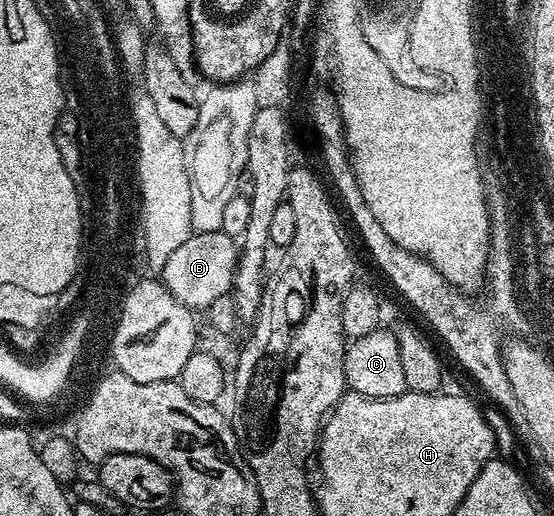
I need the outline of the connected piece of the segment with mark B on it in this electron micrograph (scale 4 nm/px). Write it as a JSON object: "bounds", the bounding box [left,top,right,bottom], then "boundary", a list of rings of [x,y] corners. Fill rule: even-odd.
{"bounds":[161,231,240,309],"boundary":[[[221,231],[213,233],[192,233],[183,245],[178,246],[169,256],[161,270],[161,282],[167,286],[169,293],[177,297],[186,307],[207,309],[217,301],[217,297],[232,290],[235,265],[240,248],[236,240]]]}

